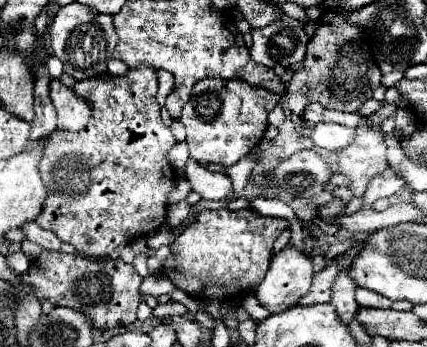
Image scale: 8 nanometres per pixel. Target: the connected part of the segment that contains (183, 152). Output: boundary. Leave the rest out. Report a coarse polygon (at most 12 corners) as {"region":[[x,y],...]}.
{"region":[[185,142],[175,144],[169,152],[173,168],[183,168],[189,150]]}

